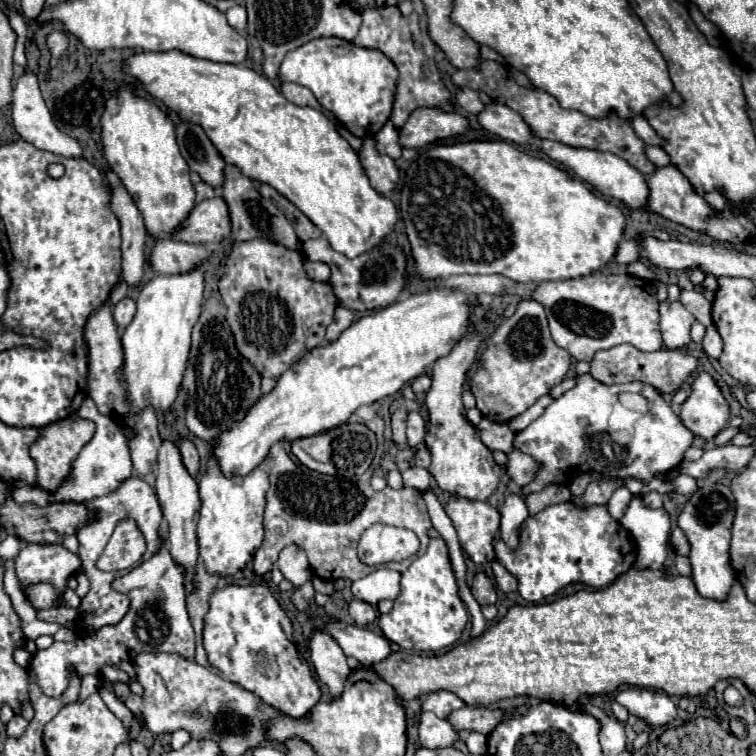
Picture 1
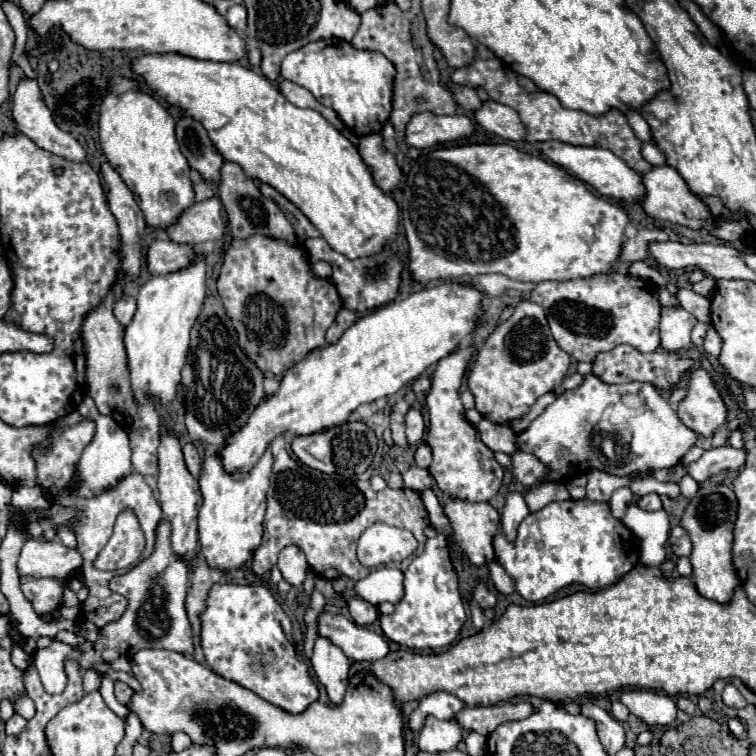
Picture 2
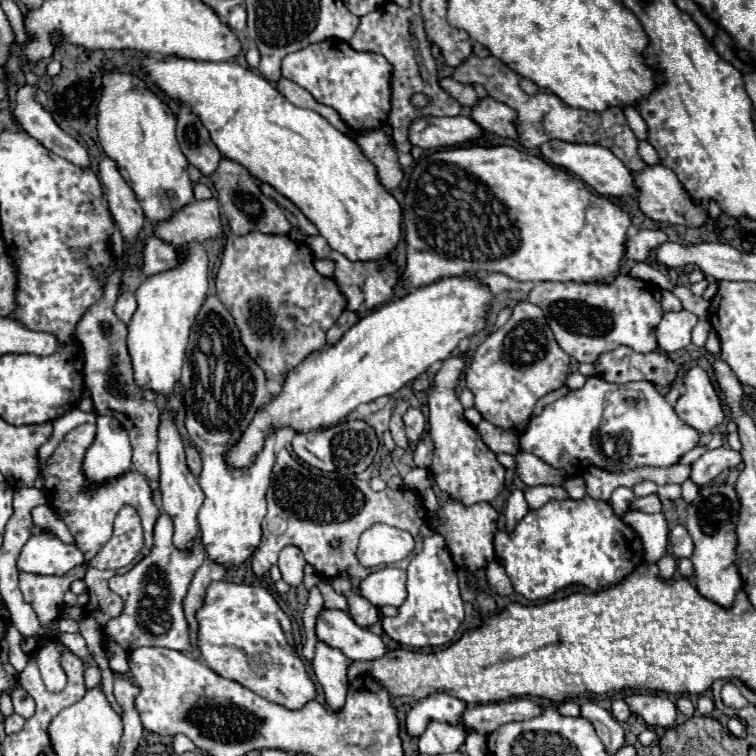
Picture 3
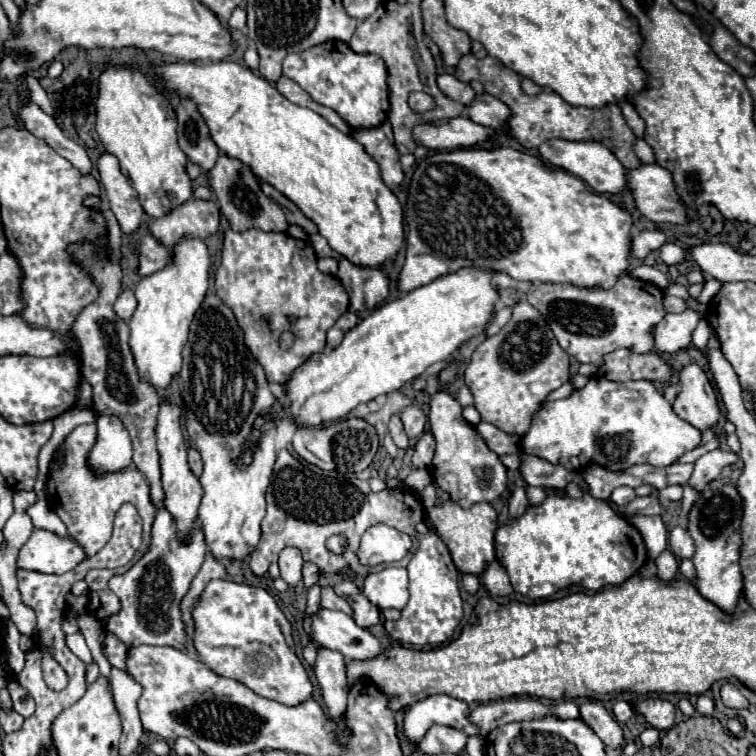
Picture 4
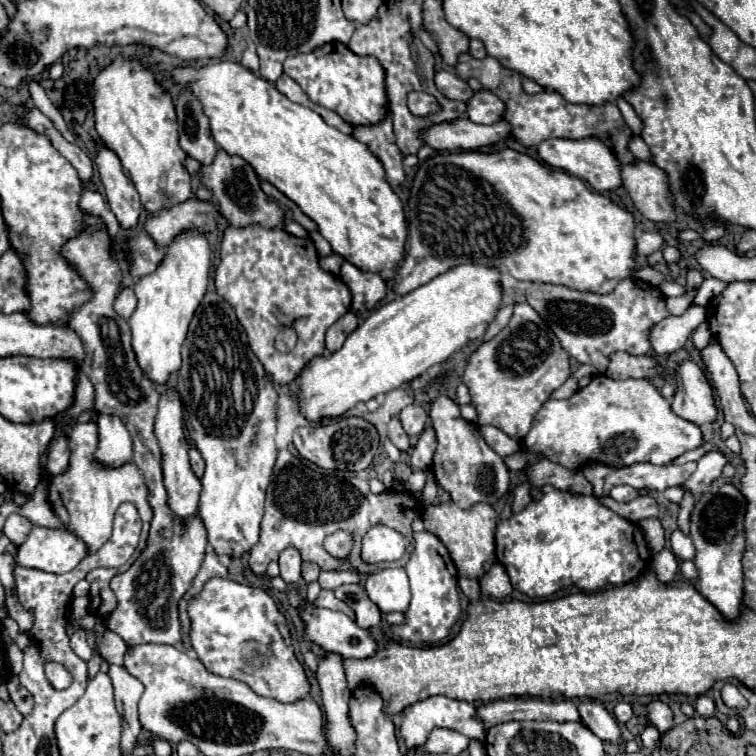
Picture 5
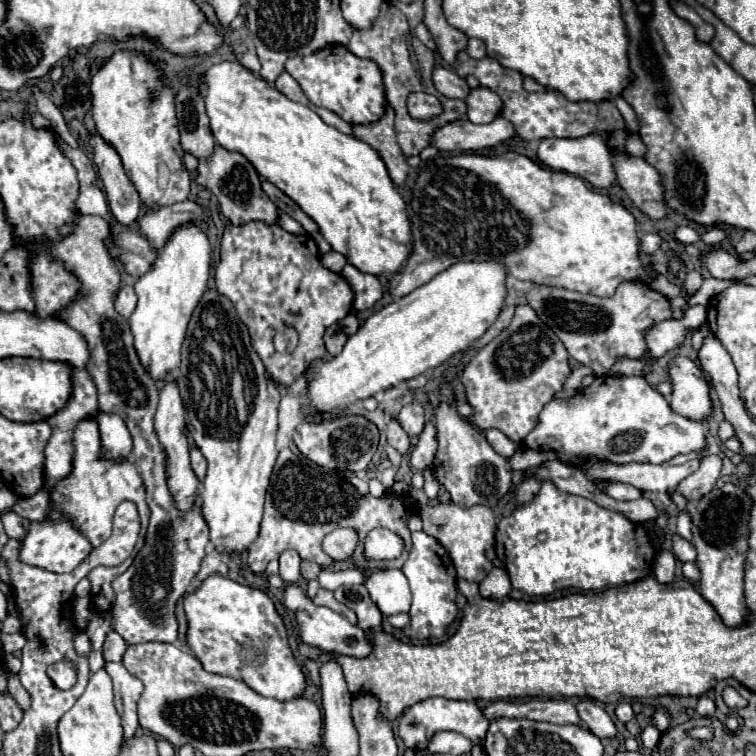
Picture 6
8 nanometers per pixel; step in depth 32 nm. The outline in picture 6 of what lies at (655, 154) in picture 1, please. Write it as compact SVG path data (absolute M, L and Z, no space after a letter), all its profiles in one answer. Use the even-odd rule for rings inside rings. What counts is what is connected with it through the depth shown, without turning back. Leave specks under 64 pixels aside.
M630 134L630 136L628 136L628 140L626 140L626 152L632 154L632 156L640 156L640 158L646 156L646 146L644 146L644 142L640 140L638 134Z

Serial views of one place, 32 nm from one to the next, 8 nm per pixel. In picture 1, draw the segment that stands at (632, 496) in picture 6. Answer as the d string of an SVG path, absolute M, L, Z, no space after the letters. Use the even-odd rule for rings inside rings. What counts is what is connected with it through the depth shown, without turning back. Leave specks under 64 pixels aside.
M624 486L616 488L616 492L612 494L612 498L610 498L610 502L608 502L608 512L610 512L610 516L612 516L614 520L620 520L620 518L624 516L630 498L632 498L632 494L630 494Z

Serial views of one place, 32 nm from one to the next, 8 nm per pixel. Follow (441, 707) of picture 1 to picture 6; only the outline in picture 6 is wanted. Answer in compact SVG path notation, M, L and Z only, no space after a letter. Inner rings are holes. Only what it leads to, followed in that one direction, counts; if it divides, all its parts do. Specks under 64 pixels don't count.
M428 698L422 700L410 708L404 710L400 724L398 724L398 736L404 740L406 748L422 750L426 748L430 736L438 730L454 730L470 738L474 744L482 744L486 730L488 730L488 720L482 716L482 710L478 708L476 702L462 702L462 700L448 700L448 698Z

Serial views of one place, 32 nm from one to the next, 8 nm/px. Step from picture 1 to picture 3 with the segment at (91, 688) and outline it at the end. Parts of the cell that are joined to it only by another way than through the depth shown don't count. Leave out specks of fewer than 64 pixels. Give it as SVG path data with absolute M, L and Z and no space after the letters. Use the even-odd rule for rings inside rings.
M86 666L86 672L84 672L84 684L86 684L86 690L96 688L98 682L100 682L100 670L98 670L98 666Z

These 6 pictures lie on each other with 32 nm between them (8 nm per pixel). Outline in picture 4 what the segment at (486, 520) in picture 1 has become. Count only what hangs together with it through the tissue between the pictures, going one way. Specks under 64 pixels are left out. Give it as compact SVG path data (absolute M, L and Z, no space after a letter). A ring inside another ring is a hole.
M448 500L442 506L428 508L426 518L424 518L426 526L444 540L444 544L448 546L448 550L452 554L456 568L462 574L480 574L496 558L494 556L494 532L498 528L496 520L498 520L498 514L488 502L480 502L470 508L462 508L454 500Z

